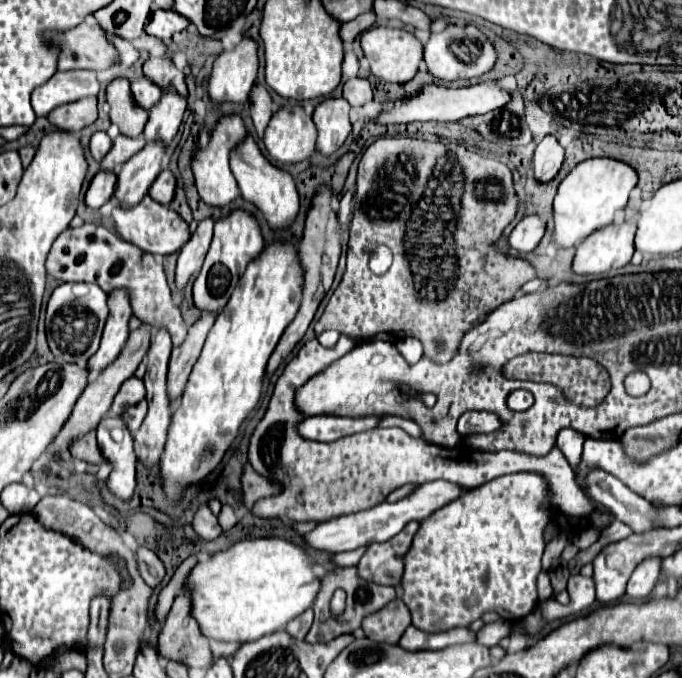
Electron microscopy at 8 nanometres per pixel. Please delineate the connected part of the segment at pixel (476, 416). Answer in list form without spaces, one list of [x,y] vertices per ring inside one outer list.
[[[467,411],[459,423],[457,423],[457,431],[461,437],[465,435],[479,435],[479,433],[491,433],[491,431],[499,431],[501,421],[497,415],[487,413],[487,411]]]

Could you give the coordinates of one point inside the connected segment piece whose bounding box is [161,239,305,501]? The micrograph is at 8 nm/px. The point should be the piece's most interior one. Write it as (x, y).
(225, 386)

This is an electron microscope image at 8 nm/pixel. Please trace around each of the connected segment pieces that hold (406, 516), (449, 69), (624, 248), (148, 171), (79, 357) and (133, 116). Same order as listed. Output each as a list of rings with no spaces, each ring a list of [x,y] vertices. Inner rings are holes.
[[[433,481],[433,483],[425,483],[421,485],[415,493],[403,497],[401,501],[395,501],[395,503],[381,503],[373,509],[367,509],[367,511],[359,511],[359,513],[353,513],[353,515],[343,515],[343,517],[337,517],[337,519],[331,519],[331,521],[323,521],[323,523],[317,523],[317,527],[309,533],[303,535],[305,543],[311,547],[311,549],[317,549],[317,551],[327,551],[327,553],[341,553],[341,551],[353,551],[353,549],[359,549],[359,547],[367,547],[371,543],[377,543],[377,541],[387,541],[391,539],[393,535],[397,535],[411,519],[415,521],[423,521],[427,519],[431,513],[435,513],[437,509],[441,509],[443,505],[447,505],[449,501],[457,499],[463,495],[463,487],[455,485],[455,483],[449,483],[449,481]]]
[[[449,25],[441,33],[431,33],[427,45],[425,45],[425,63],[433,77],[443,81],[455,81],[455,79],[473,79],[481,77],[487,71],[493,69],[497,61],[497,51],[493,43],[473,25]]]
[[[611,223],[597,229],[579,245],[573,261],[573,271],[583,275],[603,275],[611,269],[627,265],[635,251],[635,231],[635,223]]]
[[[147,143],[131,161],[127,161],[121,171],[117,173],[115,193],[113,199],[119,207],[133,207],[137,205],[157,179],[161,171],[161,159],[165,155],[163,143]]]
[[[61,283],[47,305],[47,339],[49,347],[59,363],[85,365],[89,357],[99,349],[99,339],[107,319],[107,293],[93,283]]]
[[[115,79],[107,87],[107,103],[111,107],[109,117],[125,137],[139,137],[149,113],[135,105],[127,79]]]

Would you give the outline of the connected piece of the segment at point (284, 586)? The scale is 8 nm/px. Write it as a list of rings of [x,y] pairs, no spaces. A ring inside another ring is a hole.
[[[271,537],[271,539],[245,539],[245,541],[239,541],[235,543],[233,547],[229,547],[227,551],[219,551],[215,555],[211,555],[207,561],[201,561],[197,563],[187,579],[185,579],[185,589],[189,591],[191,595],[191,617],[199,623],[199,629],[201,629],[201,635],[203,637],[211,637],[211,639],[217,639],[217,641],[237,641],[237,643],[247,643],[247,641],[255,641],[259,637],[263,637],[265,633],[273,633],[275,629],[285,629],[285,625],[297,617],[299,613],[303,613],[303,609],[309,609],[313,607],[313,599],[319,591],[319,575],[313,573],[313,559],[307,555],[307,549],[305,547],[299,547],[299,545],[293,545],[285,539],[277,539],[277,537]]]

